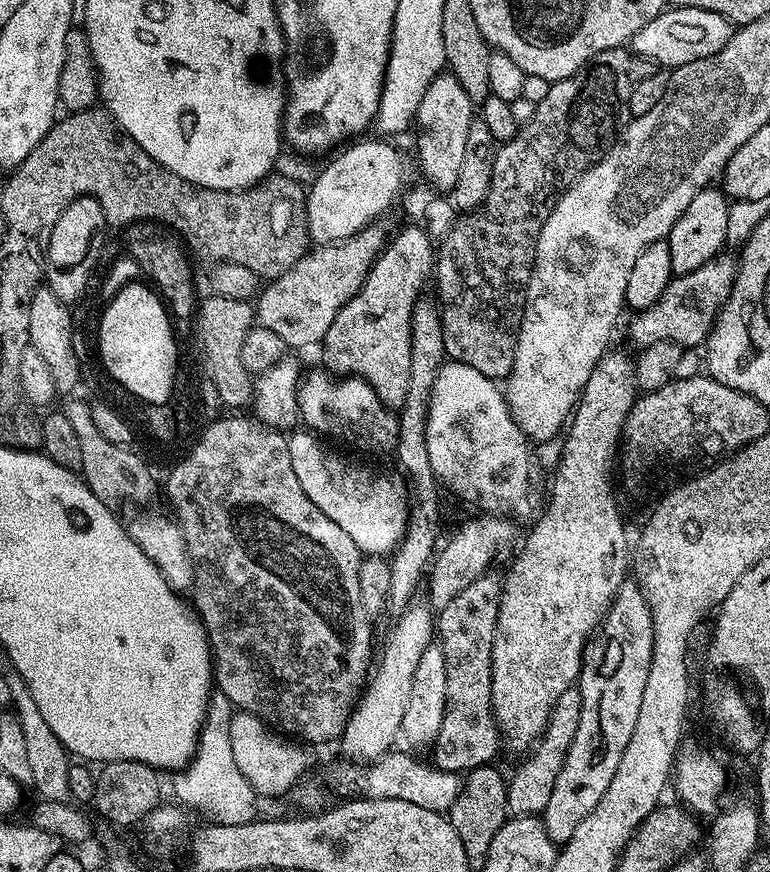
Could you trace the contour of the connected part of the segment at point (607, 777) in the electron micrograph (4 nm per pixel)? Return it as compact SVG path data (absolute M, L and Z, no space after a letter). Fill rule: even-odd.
M625 582L612 599L599 628L592 633L588 645L584 647L584 661L580 665L578 681L582 698L578 731L574 733L574 742L570 742L570 750L566 750L566 762L562 762L558 778L554 778L550 802L546 802L542 813L546 834L557 846L563 846L570 834L574 834L578 822L582 822L582 818L586 818L586 814L598 806L602 794L606 794L606 786L610 786L614 779L614 770L618 770L618 762L622 762L622 750L626 750L626 742L630 742L630 734L634 734L634 722L638 722L638 709L642 706L642 690L646 690L646 674L650 668L653 648L654 626L650 606L636 583Z

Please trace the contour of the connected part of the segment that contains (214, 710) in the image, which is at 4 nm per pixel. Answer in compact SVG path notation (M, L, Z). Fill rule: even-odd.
M219 690L209 695L204 725L197 737L196 753L191 762L179 769L172 784L174 797L181 805L196 809L206 815L209 821L217 824L245 824L257 819L256 800L258 793L246 782L234 761L234 750L230 743L230 722L233 706Z

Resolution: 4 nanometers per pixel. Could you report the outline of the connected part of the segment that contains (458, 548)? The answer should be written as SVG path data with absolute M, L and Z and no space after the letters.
M491 514L477 515L477 520L468 520L445 544L444 549L435 553L426 576L428 596L433 609L445 608L470 582L489 571L488 567L507 550L516 536L516 528L511 519Z

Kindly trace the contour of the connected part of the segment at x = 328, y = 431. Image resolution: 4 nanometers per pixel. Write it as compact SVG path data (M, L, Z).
M322 368L301 379L299 412L303 425L313 433L342 440L366 452L391 451L398 438L397 415L385 407L365 380L349 376L335 378Z

